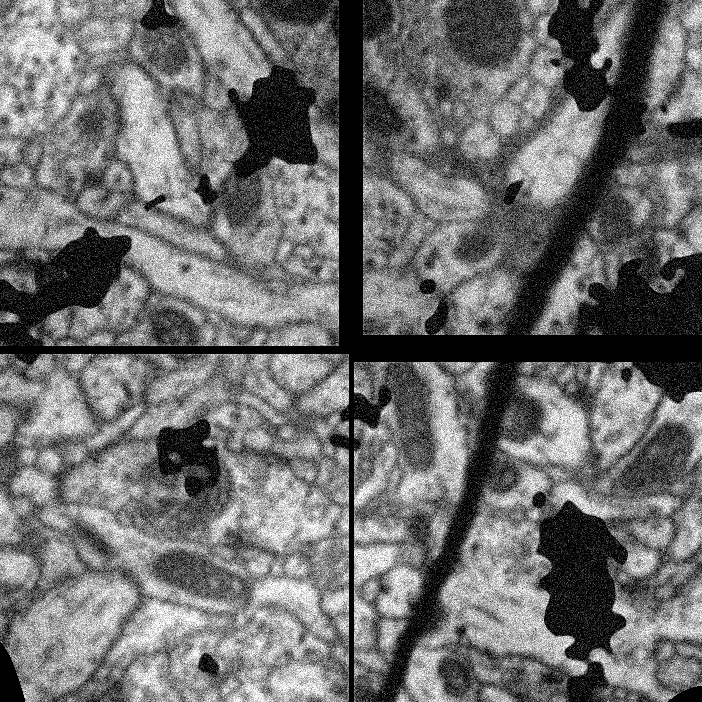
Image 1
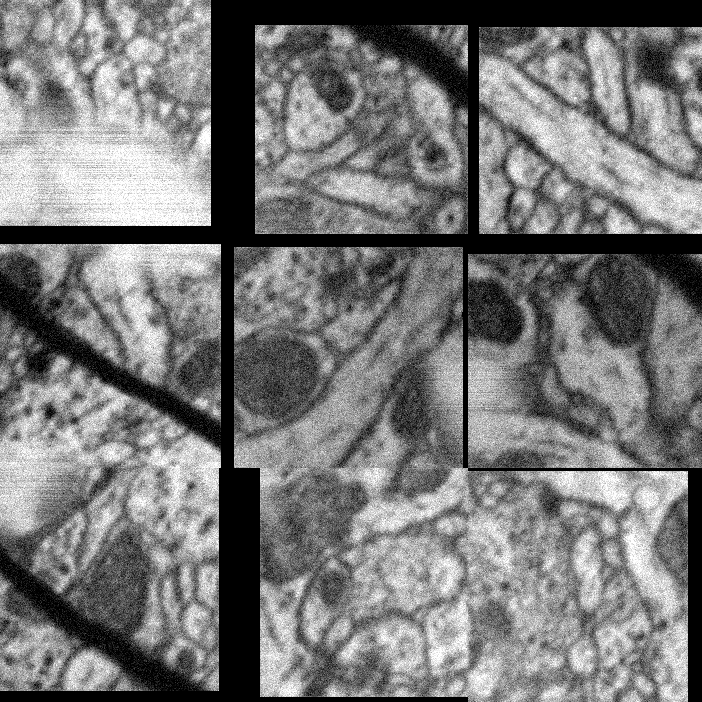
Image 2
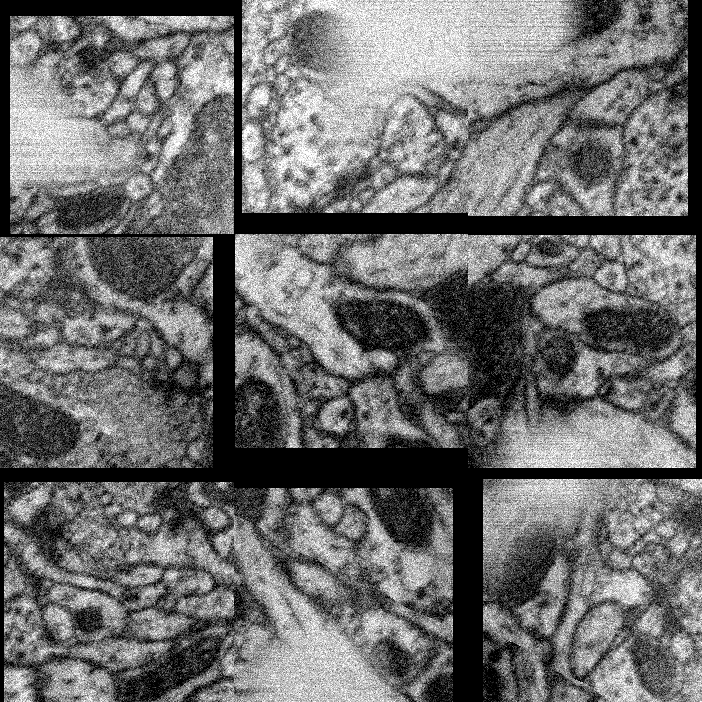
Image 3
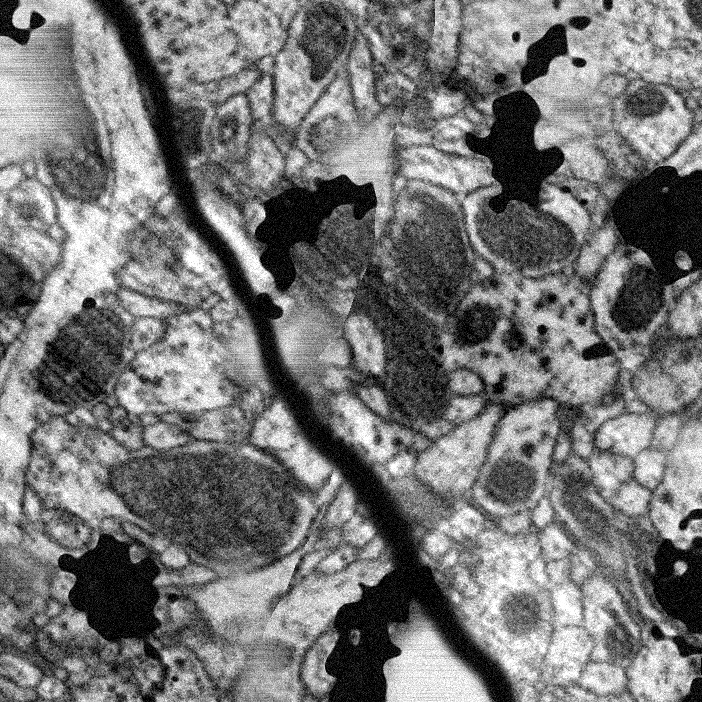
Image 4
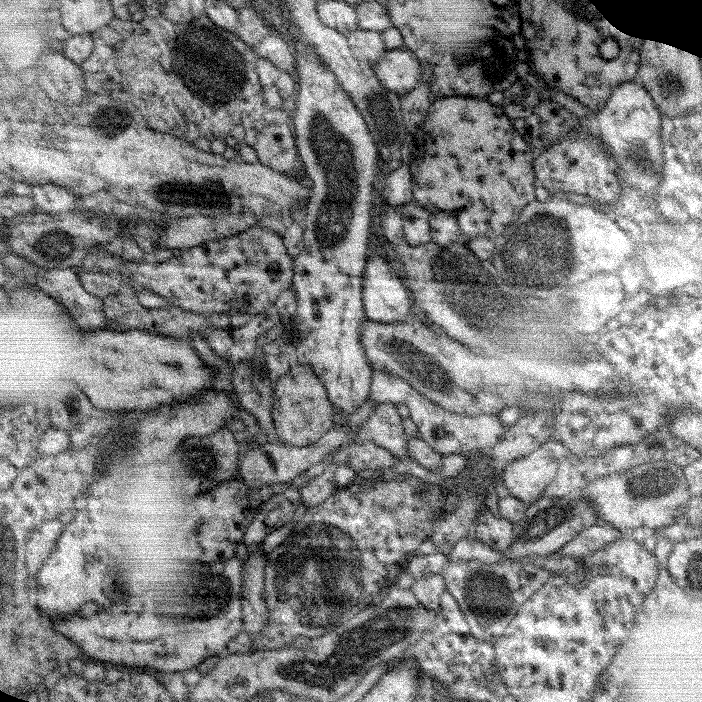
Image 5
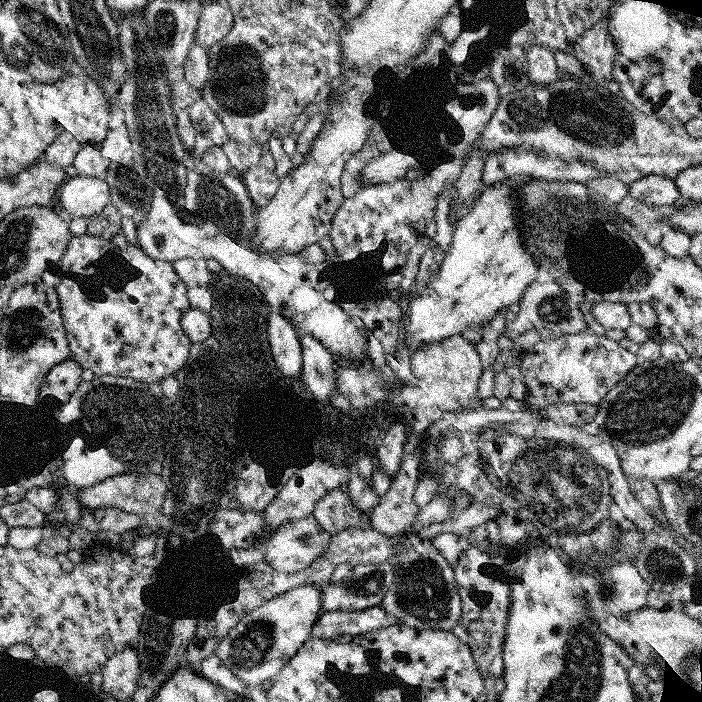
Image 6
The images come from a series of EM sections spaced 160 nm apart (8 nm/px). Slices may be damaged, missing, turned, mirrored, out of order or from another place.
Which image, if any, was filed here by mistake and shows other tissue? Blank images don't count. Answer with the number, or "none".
none

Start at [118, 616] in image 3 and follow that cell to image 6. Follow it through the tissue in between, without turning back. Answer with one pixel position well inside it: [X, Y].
[215, 22]

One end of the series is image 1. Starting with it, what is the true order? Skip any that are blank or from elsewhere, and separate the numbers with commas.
1, 5, 6, 4, 3, 2

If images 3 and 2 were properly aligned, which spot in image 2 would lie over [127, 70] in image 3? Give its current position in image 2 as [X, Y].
[467, 569]

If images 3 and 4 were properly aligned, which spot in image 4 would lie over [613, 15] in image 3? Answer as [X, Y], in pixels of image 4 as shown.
[59, 47]

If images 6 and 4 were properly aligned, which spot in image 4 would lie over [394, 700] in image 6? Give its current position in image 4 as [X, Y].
[172, 11]

